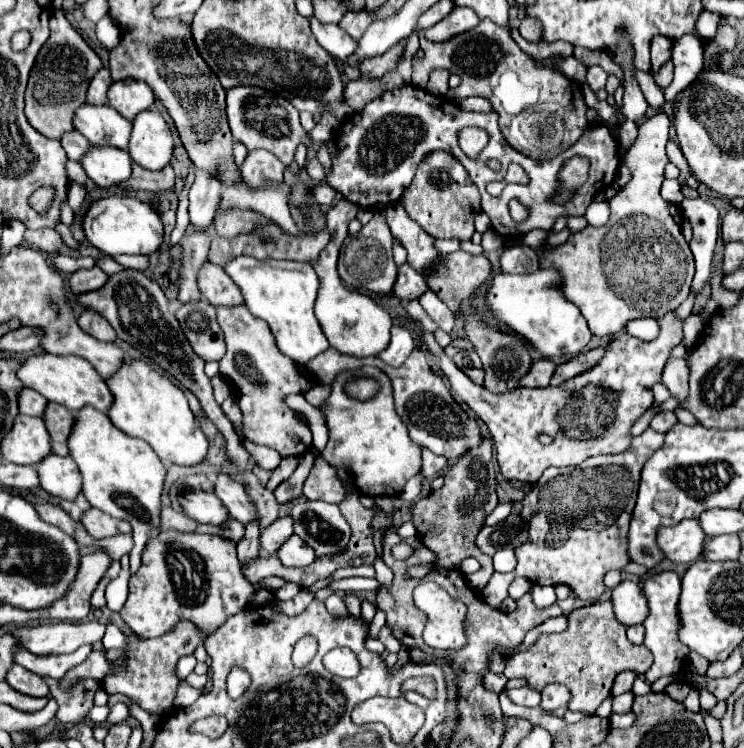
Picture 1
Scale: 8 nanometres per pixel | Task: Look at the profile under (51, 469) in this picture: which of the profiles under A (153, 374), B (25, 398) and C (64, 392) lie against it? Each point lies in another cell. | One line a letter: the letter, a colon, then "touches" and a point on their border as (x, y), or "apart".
A: apart
B: apart
C: apart

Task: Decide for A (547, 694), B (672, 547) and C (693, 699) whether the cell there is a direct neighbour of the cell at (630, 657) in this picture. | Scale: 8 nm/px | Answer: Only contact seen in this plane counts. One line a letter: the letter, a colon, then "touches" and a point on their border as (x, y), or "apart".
A: touches (559, 683)
B: apart
C: apart

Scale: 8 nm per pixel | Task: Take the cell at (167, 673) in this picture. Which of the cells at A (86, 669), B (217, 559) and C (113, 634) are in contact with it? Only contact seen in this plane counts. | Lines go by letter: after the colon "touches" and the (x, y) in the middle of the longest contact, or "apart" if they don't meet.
A: touches (109, 662)
B: touches (171, 629)
C: touches (118, 649)

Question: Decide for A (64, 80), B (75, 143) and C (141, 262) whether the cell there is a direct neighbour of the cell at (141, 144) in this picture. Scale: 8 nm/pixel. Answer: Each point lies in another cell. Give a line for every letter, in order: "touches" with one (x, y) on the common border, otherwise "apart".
A: apart
B: apart
C: apart

